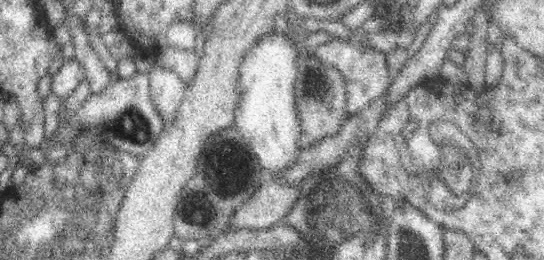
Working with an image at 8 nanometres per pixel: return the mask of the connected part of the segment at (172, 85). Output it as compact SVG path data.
M160 65L152 68L148 76L152 101L156 104L158 111L167 119L167 123L171 124L181 104L186 84L182 83L178 74Z

